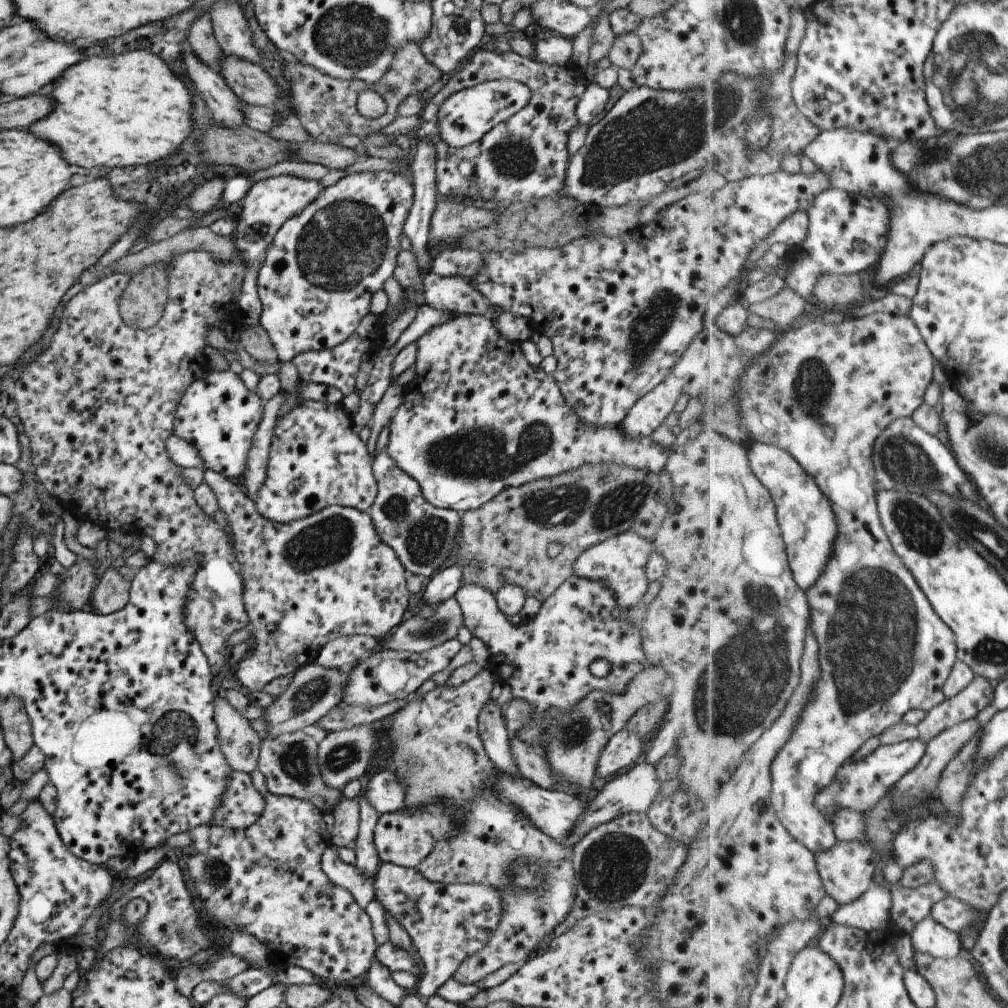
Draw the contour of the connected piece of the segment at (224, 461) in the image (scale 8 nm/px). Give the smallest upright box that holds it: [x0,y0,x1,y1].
[174,370,264,480]

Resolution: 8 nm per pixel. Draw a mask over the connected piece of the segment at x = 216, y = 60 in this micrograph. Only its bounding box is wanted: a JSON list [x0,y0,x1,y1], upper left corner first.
[187,11,224,72]

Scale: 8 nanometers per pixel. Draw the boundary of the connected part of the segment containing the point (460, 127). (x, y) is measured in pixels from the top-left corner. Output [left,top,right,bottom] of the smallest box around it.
[438,79,530,147]

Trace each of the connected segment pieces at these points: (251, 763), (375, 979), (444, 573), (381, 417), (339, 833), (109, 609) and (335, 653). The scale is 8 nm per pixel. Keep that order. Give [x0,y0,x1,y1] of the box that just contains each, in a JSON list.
[[214,692,264,774],[366,957,409,1007],[422,562,462,607],[367,383,404,456],[330,798,360,848],[90,565,131,615],[315,635,377,670]]

